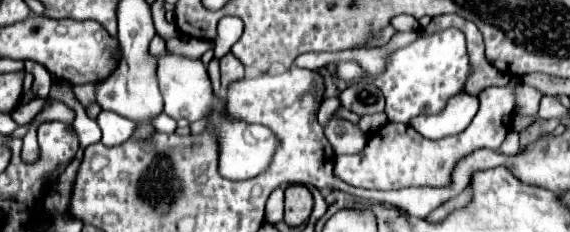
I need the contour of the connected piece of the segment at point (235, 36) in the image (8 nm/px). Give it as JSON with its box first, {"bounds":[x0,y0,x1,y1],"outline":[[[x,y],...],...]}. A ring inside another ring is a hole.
{"bounds":[215,16,243,60],"outline":[[[225,16],[219,20],[219,26],[217,26],[217,38],[215,38],[215,58],[221,60],[229,50],[231,46],[241,38],[243,34],[243,22],[241,18],[237,16]]]}

